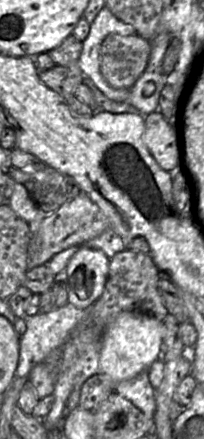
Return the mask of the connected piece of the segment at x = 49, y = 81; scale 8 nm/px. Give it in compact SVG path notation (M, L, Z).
M78 61L69 65L55 65L49 70L39 71L40 80L51 90L60 95L66 102L75 95L80 84L83 84L83 74Z

